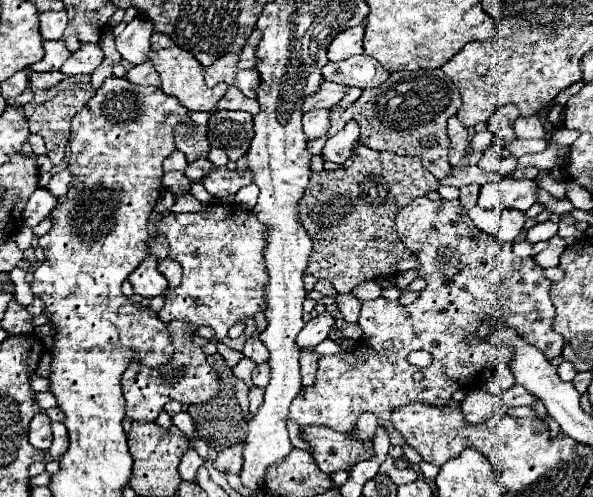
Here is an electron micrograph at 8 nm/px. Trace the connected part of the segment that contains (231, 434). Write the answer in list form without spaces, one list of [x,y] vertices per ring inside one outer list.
[[[220,354],[208,356],[208,364],[216,370],[216,374],[220,378],[220,392],[210,402],[192,404],[188,408],[188,414],[192,416],[200,438],[206,440],[210,446],[232,446],[236,442],[244,442],[246,424],[242,422],[242,410],[240,410],[240,406],[236,402],[236,396],[234,396],[234,380],[232,380],[234,374],[232,374],[232,368],[226,366],[226,362],[224,362],[224,358]]]

